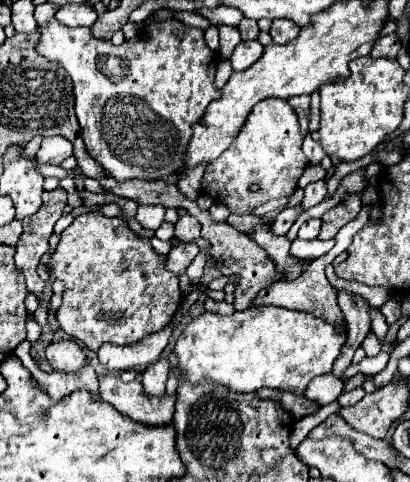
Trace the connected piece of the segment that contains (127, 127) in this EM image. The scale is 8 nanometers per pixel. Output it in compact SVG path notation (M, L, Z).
M171 18L121 46L95 38L91 28L69 28L55 20L39 32L39 52L59 62L73 80L75 114L87 152L111 176L169 180L181 170L191 126L201 120L207 104L219 98L213 86L217 62L203 40L203 30Z

